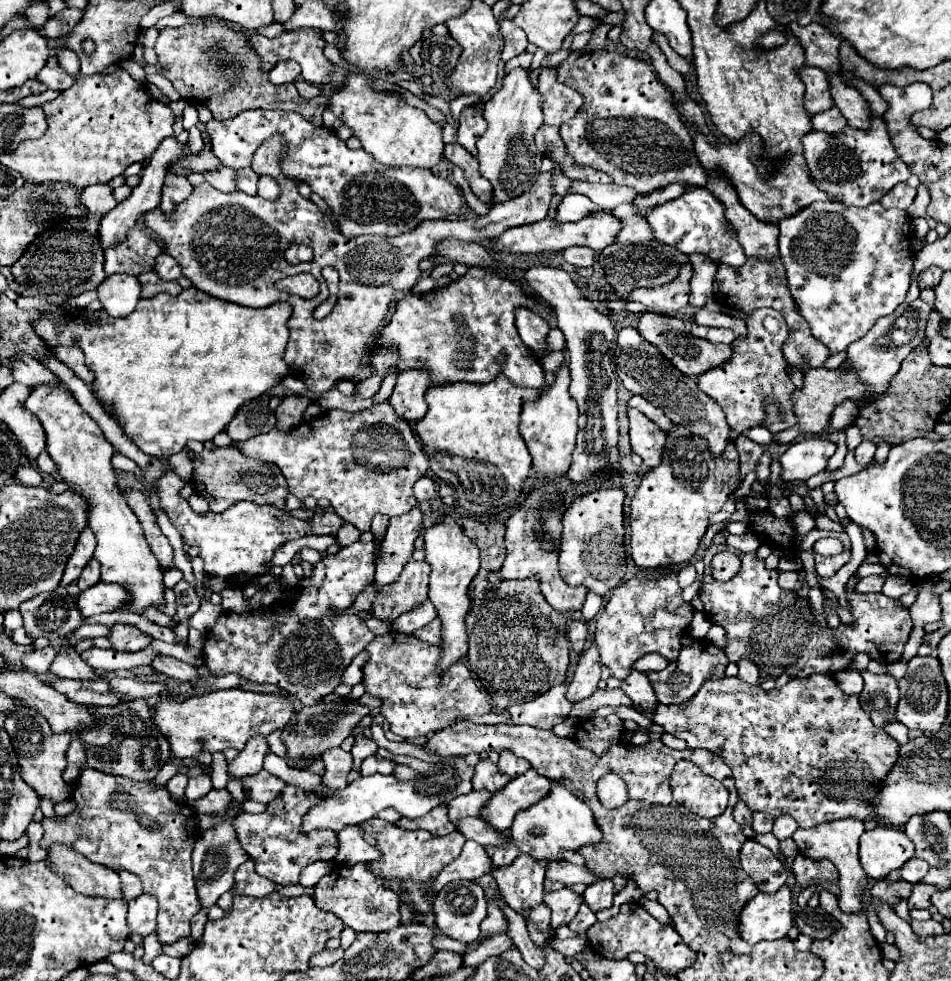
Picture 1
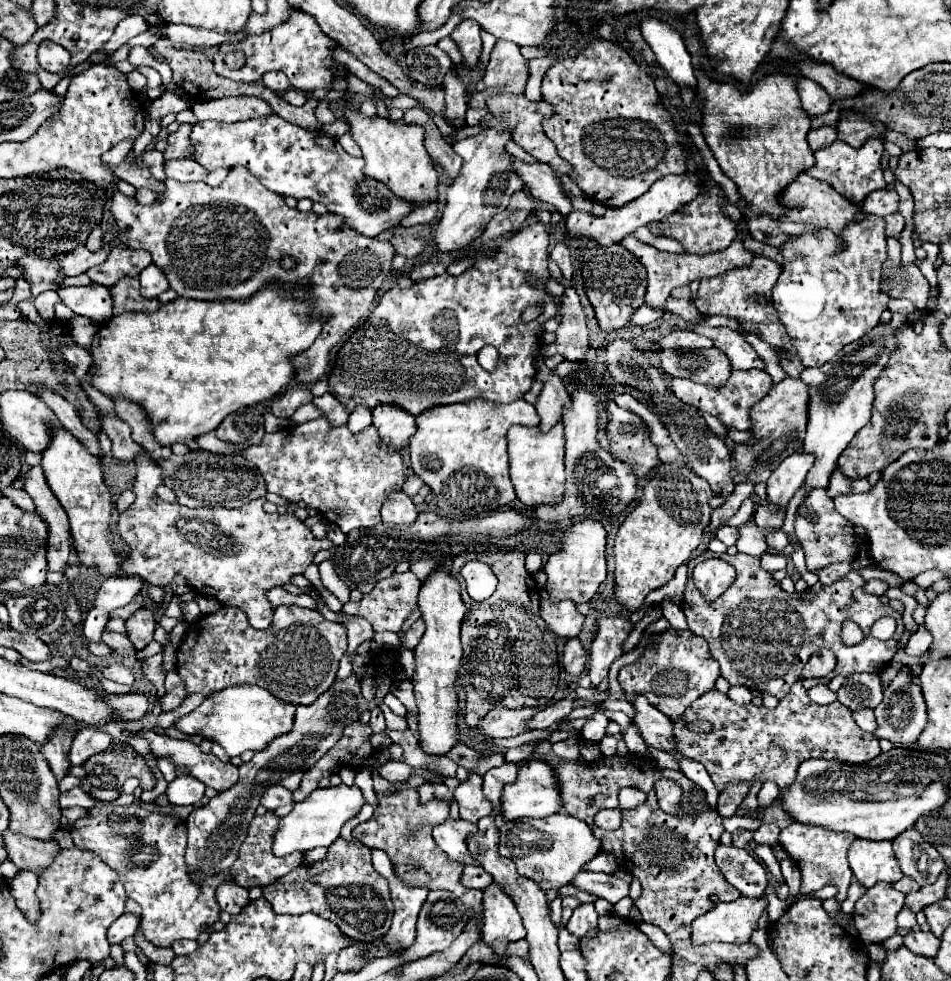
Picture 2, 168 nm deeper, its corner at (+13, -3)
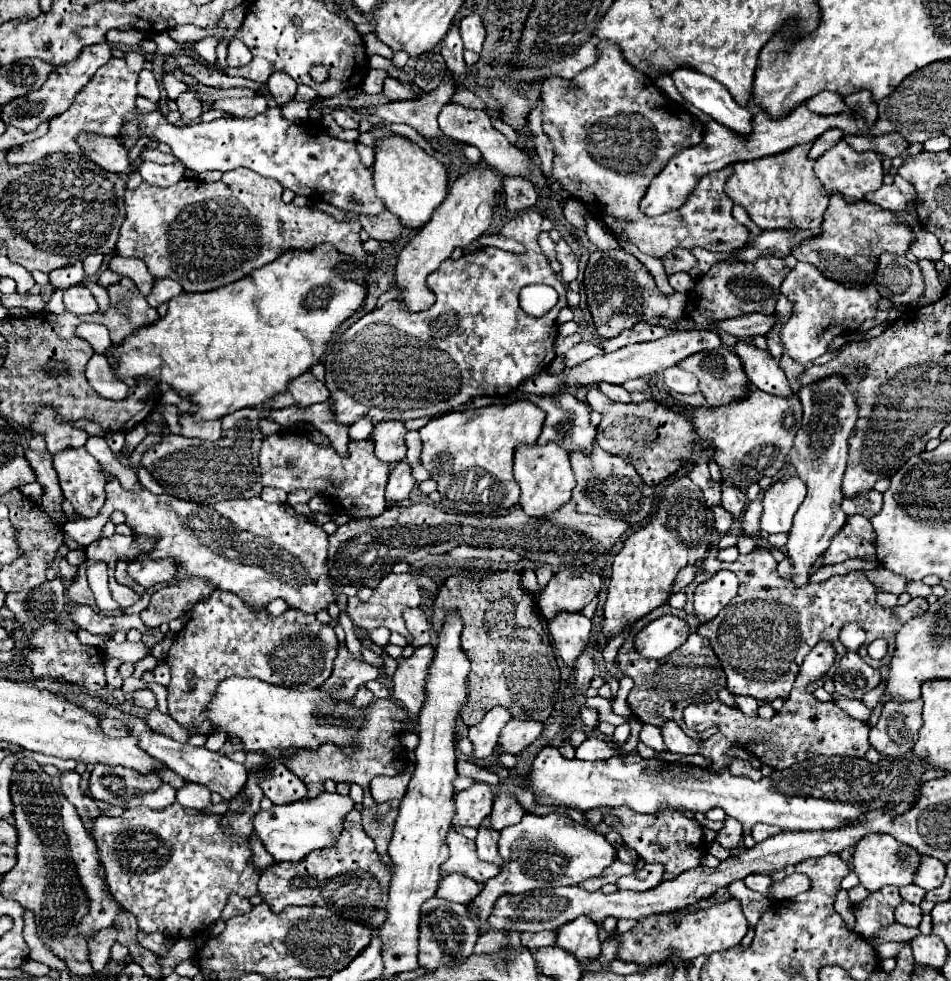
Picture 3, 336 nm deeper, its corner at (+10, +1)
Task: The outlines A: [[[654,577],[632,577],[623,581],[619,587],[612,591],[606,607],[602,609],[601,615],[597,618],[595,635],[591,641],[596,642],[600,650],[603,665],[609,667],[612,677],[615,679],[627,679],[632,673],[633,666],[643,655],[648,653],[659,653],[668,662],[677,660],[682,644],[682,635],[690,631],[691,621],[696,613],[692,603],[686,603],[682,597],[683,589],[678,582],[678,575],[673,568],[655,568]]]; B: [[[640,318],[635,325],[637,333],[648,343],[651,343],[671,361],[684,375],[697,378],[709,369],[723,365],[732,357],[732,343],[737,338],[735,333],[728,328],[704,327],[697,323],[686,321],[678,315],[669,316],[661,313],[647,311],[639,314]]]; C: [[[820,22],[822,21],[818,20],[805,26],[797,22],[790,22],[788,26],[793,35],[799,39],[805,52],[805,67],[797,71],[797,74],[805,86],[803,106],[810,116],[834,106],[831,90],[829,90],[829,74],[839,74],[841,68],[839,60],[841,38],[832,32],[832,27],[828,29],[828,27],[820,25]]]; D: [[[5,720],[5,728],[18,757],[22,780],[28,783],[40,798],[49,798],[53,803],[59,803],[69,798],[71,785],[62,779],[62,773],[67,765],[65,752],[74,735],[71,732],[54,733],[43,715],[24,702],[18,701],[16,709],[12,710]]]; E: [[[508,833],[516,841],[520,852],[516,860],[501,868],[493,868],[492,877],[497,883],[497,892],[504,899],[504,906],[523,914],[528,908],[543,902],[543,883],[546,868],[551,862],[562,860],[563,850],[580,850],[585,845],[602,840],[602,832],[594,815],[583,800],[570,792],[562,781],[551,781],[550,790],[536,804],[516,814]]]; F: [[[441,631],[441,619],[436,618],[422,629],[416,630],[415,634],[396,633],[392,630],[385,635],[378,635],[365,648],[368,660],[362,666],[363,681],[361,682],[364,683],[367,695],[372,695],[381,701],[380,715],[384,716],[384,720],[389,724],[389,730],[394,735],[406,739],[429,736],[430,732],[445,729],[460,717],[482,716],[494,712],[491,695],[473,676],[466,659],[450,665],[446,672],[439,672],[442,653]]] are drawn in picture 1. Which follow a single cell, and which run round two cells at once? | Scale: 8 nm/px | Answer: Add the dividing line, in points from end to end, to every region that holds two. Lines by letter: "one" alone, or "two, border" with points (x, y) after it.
A: one
B: two, border (689, 323), (688, 329), (695, 336), (712, 342), (731, 345)
C: two, border (805, 66), (817, 66), (828, 74)
D: one
E: two, border (521, 852), (530, 855), (534, 859), (542, 859), (547, 865)
F: two, border (414, 636), (427, 642), (440, 646)

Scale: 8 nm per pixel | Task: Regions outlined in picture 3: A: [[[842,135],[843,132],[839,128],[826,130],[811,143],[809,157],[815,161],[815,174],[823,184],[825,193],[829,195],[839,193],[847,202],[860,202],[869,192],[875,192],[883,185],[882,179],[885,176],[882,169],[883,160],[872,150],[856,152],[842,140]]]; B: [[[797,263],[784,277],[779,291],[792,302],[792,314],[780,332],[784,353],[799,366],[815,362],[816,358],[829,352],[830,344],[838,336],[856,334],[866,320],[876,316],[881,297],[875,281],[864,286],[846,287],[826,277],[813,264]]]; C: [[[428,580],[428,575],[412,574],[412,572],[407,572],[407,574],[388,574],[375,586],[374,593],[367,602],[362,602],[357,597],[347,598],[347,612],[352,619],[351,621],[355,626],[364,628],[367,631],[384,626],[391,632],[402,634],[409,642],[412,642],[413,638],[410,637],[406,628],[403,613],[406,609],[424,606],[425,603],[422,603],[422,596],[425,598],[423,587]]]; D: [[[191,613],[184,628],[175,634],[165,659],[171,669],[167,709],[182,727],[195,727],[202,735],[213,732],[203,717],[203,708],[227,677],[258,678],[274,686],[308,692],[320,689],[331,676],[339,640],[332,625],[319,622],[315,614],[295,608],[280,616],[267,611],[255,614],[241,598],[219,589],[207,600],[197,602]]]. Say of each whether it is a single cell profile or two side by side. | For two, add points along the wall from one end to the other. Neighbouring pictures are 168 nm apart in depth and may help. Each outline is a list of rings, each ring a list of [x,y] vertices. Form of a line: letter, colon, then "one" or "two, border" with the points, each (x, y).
A: two, border (841, 139), (822, 153), (815, 161)
B: one
C: one
D: one

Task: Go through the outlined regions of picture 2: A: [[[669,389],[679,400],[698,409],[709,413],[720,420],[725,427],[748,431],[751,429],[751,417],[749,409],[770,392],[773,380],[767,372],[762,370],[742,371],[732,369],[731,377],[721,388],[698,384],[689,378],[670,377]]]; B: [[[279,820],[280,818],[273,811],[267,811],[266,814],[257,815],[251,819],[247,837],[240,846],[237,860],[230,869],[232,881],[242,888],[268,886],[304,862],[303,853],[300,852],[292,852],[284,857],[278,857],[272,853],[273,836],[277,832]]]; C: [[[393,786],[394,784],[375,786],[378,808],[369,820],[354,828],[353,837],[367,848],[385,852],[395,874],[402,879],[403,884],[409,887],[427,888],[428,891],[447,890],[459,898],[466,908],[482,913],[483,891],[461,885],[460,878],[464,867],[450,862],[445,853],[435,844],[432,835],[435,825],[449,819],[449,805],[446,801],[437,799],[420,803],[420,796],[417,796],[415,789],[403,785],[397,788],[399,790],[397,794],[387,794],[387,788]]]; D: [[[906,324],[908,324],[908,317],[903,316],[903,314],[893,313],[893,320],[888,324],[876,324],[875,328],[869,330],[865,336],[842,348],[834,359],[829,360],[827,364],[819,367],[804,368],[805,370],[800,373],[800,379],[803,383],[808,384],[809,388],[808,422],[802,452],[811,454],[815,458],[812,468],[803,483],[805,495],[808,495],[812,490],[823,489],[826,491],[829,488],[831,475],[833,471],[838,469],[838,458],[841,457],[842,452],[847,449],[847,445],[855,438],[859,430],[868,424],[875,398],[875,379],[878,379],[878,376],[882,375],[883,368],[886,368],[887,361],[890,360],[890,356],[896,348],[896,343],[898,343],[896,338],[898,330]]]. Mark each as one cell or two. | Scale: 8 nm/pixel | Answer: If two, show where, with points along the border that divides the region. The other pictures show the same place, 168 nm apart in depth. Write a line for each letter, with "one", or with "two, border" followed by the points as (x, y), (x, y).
A: one
B: one
C: one
D: one

